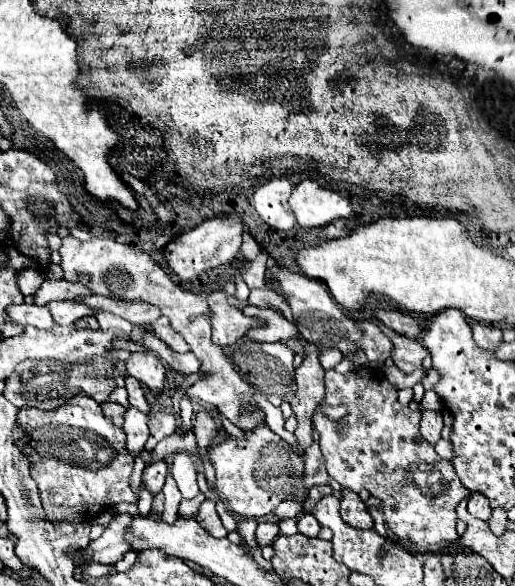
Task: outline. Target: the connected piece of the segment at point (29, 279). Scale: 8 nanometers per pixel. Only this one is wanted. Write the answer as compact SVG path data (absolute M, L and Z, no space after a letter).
M24 269L24 273L20 273L20 277L18 277L18 287L20 287L22 295L28 297L38 291L42 281L44 281L44 273L36 273L36 269Z

